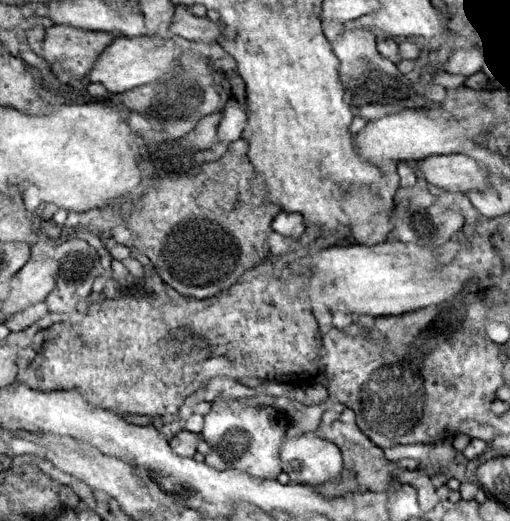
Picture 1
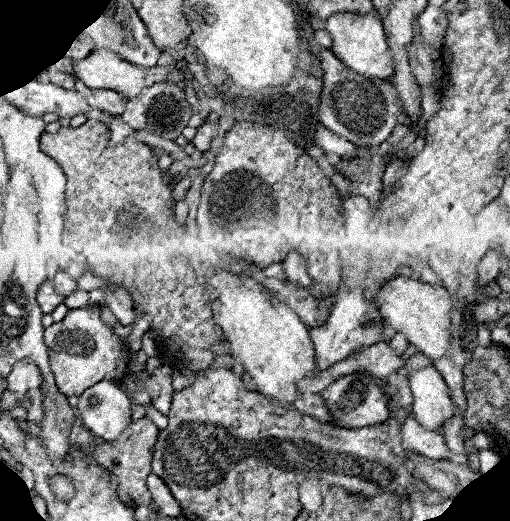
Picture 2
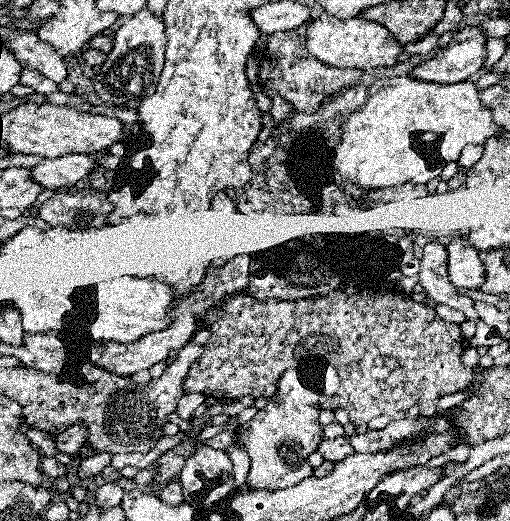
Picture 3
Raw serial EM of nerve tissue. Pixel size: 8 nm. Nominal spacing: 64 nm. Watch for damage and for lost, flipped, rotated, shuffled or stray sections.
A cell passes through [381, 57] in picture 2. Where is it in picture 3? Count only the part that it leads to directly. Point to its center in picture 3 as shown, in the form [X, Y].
[357, 42]

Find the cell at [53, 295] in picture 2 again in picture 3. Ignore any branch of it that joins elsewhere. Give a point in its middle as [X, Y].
[337, 451]

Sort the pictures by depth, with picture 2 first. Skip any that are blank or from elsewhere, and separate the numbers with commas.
2, 1, 3

